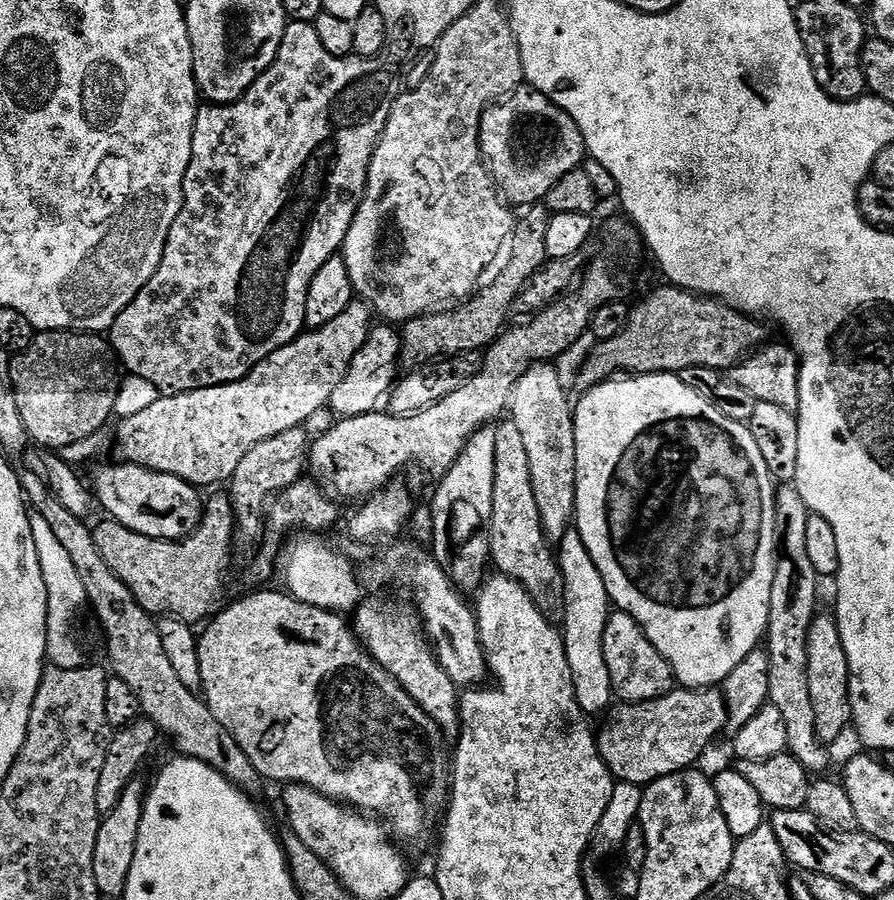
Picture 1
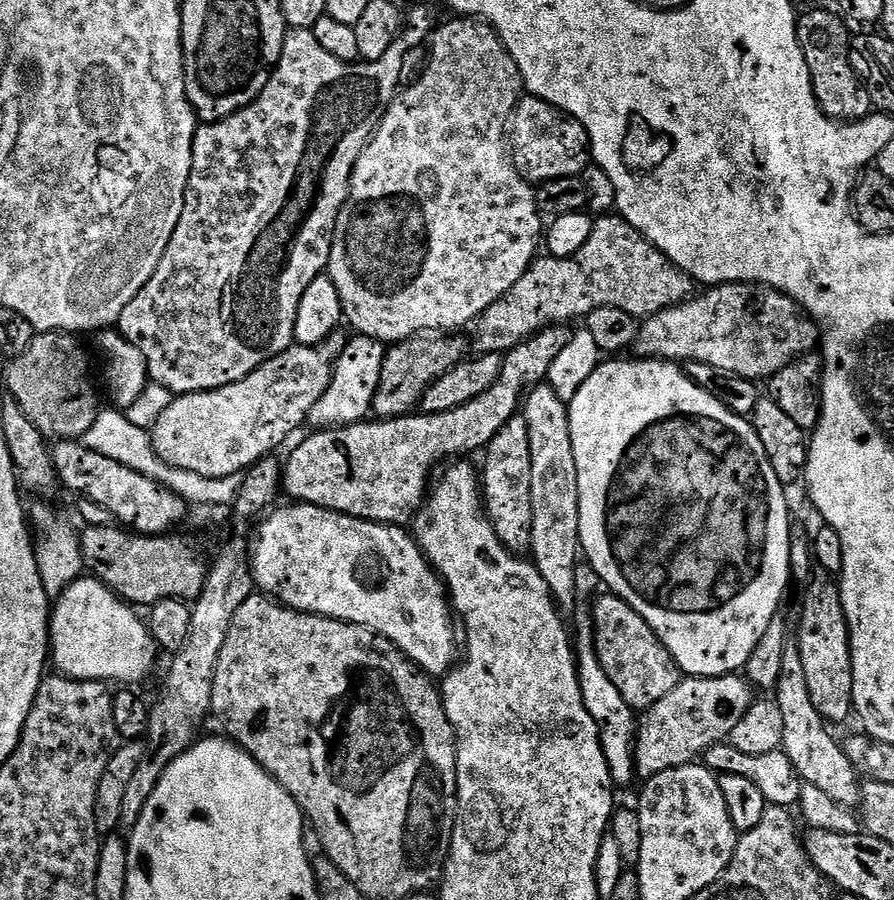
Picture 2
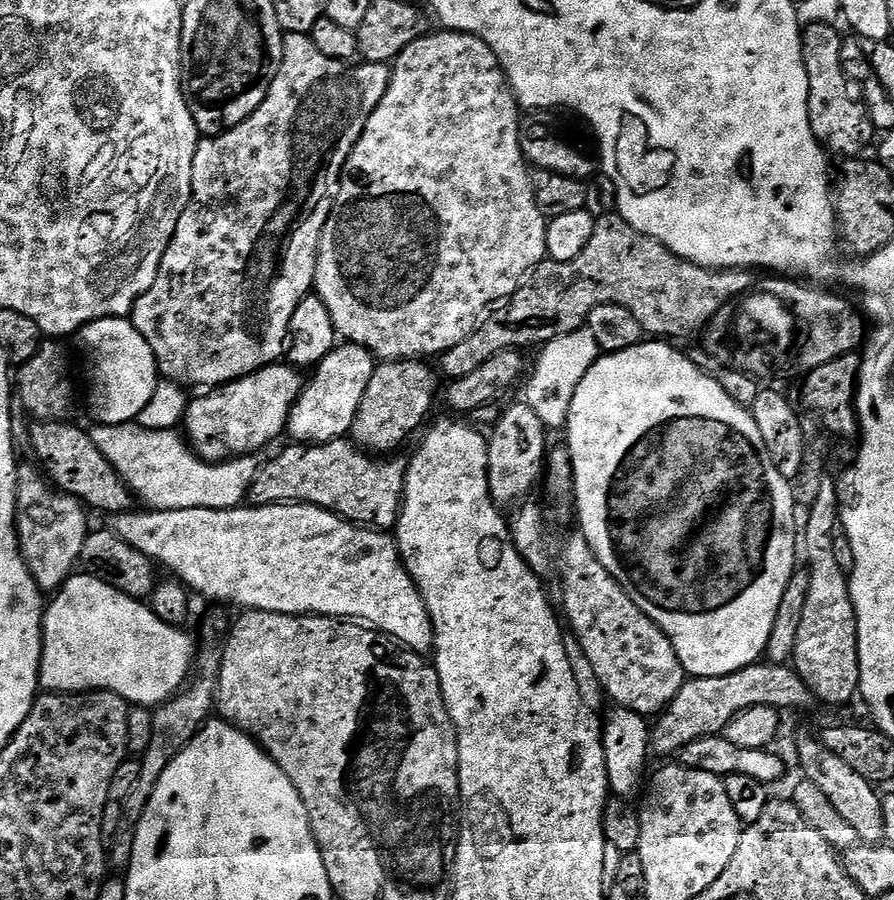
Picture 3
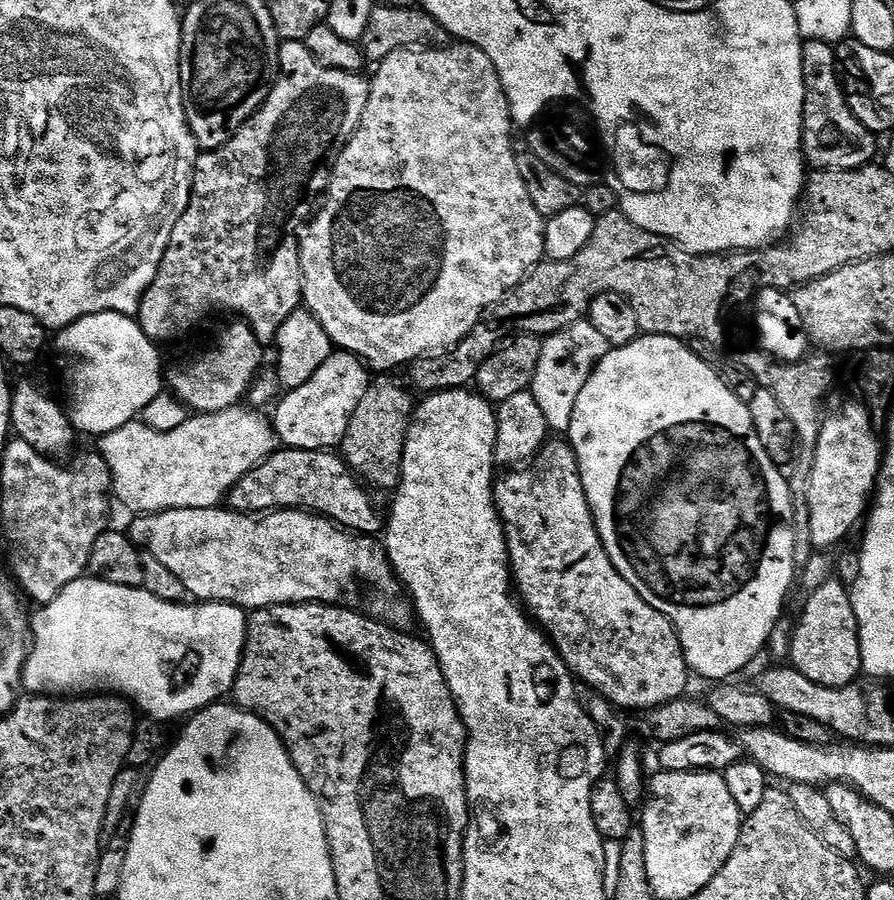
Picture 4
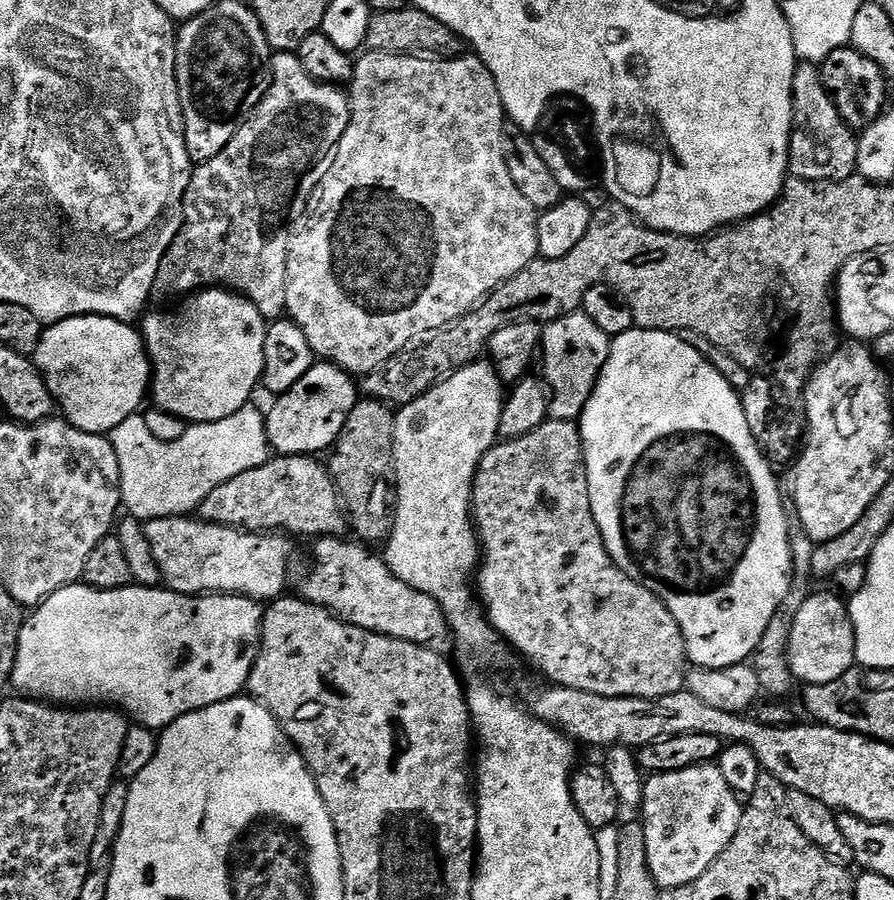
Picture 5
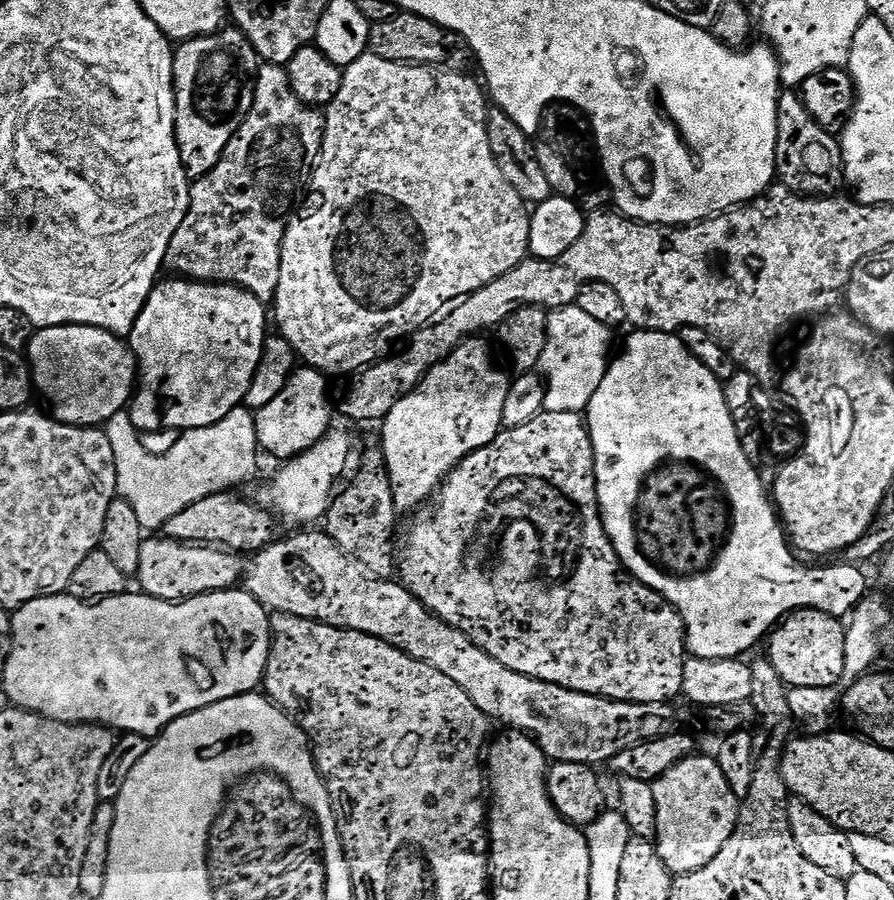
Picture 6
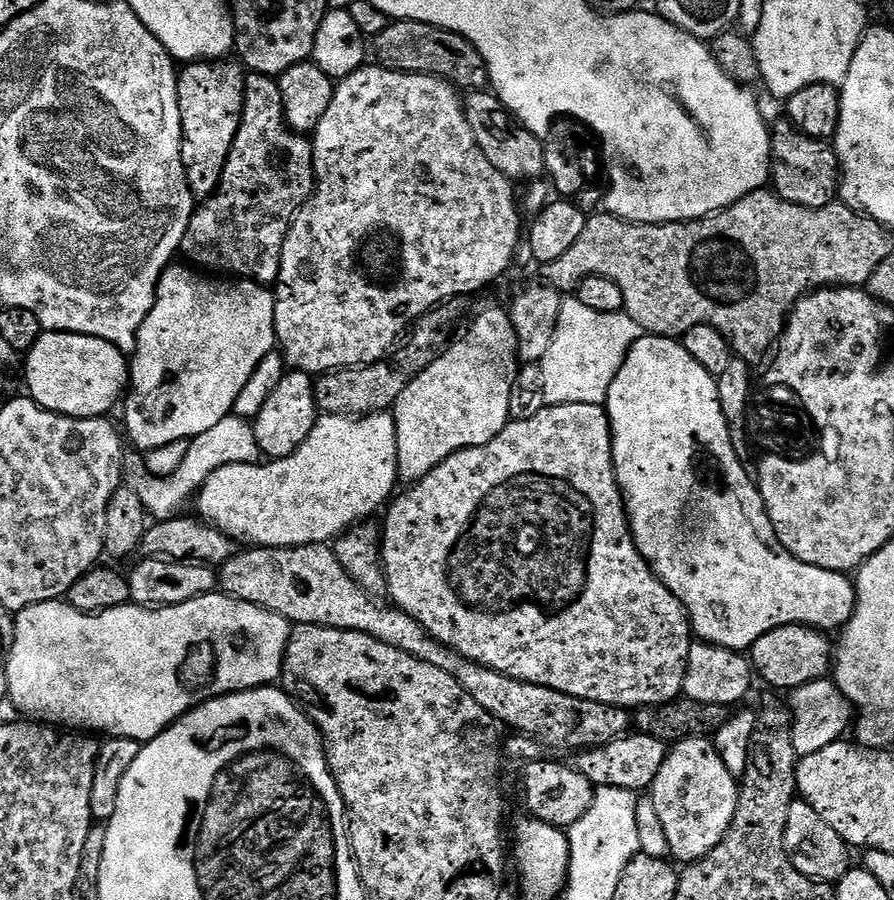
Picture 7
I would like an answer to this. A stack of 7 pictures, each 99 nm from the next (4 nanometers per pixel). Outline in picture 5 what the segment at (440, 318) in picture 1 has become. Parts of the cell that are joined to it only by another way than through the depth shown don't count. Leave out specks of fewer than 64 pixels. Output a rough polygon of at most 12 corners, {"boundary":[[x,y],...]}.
{"boundary":[[357,399],[331,453],[355,539],[392,533],[395,425]]}

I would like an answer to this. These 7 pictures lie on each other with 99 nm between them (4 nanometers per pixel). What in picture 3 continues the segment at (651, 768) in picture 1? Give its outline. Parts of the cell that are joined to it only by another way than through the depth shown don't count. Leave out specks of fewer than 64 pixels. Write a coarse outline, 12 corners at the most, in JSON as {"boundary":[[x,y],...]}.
{"boundary":[[757,662],[689,679],[655,721],[650,744],[675,757],[719,736],[742,710],[804,708],[795,667]]}

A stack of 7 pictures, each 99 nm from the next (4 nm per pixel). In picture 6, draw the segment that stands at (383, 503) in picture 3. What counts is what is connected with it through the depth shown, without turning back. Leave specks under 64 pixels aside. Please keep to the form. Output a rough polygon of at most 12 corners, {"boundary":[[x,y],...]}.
{"boundary":[[231,491],[186,506],[163,535],[255,554],[277,517]]}

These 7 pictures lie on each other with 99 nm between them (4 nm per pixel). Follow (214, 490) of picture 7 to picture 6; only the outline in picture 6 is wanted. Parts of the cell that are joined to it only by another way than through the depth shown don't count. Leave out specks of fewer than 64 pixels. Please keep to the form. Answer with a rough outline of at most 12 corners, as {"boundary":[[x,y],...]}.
{"boundary":[[329,431],[264,488],[296,526],[323,521],[352,440]]}

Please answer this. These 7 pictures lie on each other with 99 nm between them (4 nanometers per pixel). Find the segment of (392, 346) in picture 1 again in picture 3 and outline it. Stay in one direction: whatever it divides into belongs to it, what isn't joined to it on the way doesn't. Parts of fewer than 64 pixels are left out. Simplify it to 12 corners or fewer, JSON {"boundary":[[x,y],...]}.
{"boundary":[[337,343],[288,416],[304,446],[351,433],[378,360]]}

